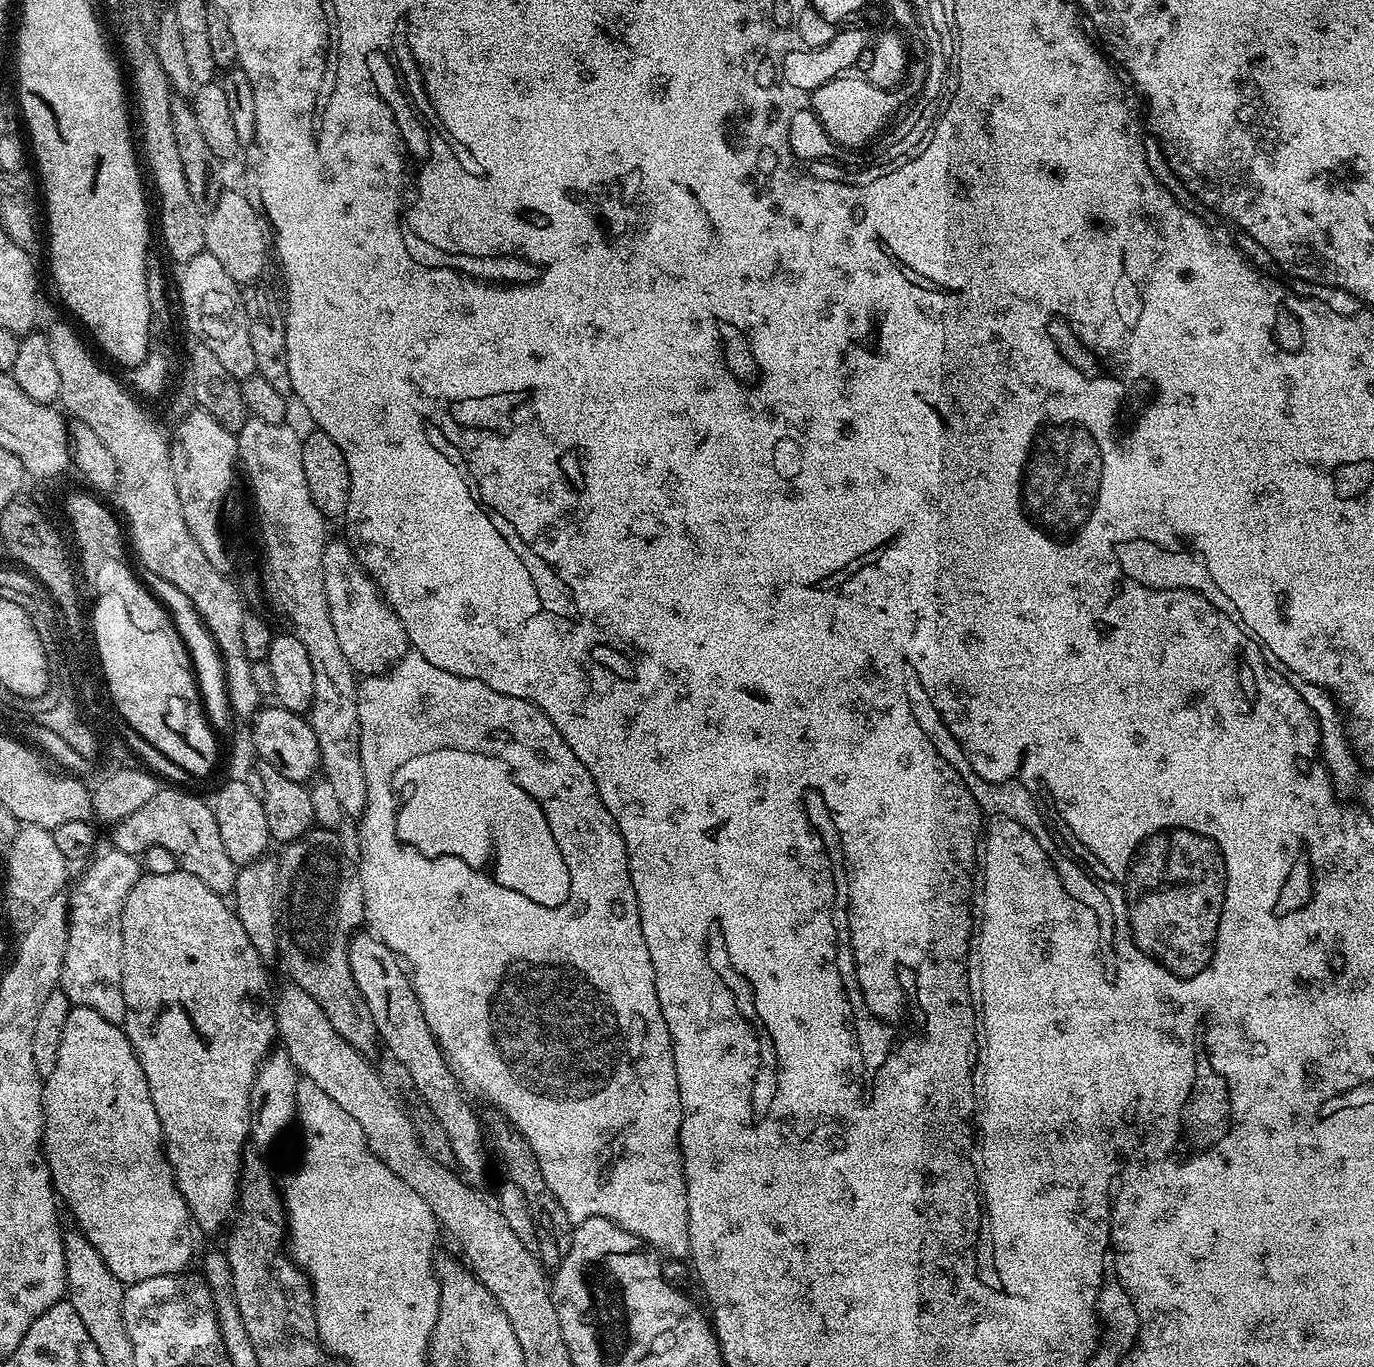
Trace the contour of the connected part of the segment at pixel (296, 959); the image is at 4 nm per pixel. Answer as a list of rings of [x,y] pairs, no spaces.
[[[310,830],[292,843],[283,845],[284,853],[278,856],[278,956],[281,961],[284,959],[284,968],[288,971],[287,979],[302,986],[302,990],[306,990],[306,994],[310,994],[310,998],[314,998],[318,1006],[322,1006],[326,1018],[330,1018],[330,1026],[334,1026],[340,1037],[359,1050],[368,1050],[378,1040],[374,1018],[370,1014],[370,1006],[366,1006],[366,998],[362,998],[354,982],[354,974],[350,974],[348,961],[348,941],[366,920],[364,891],[359,867],[354,863],[353,857],[351,860],[344,853],[344,848],[336,841],[336,837],[335,831]]]

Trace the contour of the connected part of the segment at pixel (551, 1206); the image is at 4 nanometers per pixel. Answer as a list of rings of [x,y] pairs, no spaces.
[[[496,1118],[497,1120],[487,1121],[486,1132],[490,1137],[490,1148],[493,1153],[500,1155],[500,1160],[504,1163],[504,1176],[510,1182],[514,1182],[514,1186],[519,1186],[522,1194],[526,1194],[526,1202],[528,1208],[532,1211],[533,1220],[537,1221],[536,1225],[536,1247],[535,1251],[538,1253],[540,1263],[544,1265],[545,1269],[554,1270],[566,1258],[566,1254],[572,1245],[572,1234],[574,1231],[573,1222],[566,1214],[564,1207],[558,1202],[558,1197],[554,1194],[554,1190],[550,1190],[550,1186],[546,1186],[546,1178],[542,1178],[540,1167],[536,1161],[534,1150],[530,1150],[530,1146],[524,1140],[523,1136],[516,1131],[513,1125],[509,1124],[503,1118]]]

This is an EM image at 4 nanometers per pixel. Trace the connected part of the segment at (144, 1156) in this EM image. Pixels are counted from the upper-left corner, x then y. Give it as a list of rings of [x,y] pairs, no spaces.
[[[73,1007],[66,1018],[66,1026],[62,1029],[62,1046],[58,1046],[58,1062],[54,1062],[54,1074],[43,1081],[44,1085],[44,1138],[42,1147],[44,1158],[48,1162],[48,1173],[52,1175],[52,1187],[62,1201],[63,1207],[72,1211],[76,1219],[75,1227],[83,1232],[91,1242],[94,1250],[102,1254],[102,1262],[110,1266],[110,1274],[127,1286],[134,1282],[142,1282],[146,1278],[158,1278],[166,1274],[185,1271],[189,1267],[188,1259],[192,1256],[192,1232],[194,1221],[188,1214],[188,1204],[176,1185],[172,1168],[168,1165],[168,1153],[164,1151],[164,1131],[160,1129],[158,1114],[154,1110],[154,1102],[150,1102],[150,1086],[146,1082],[146,1074],[134,1054],[123,1027],[114,1022],[106,1022],[98,1010]]]

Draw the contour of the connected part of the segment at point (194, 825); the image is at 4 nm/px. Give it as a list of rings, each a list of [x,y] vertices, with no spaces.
[[[157,787],[154,798],[146,802],[134,814],[115,821],[111,825],[111,847],[126,854],[139,857],[152,846],[162,846],[174,854],[183,871],[194,874],[201,882],[206,882],[210,890],[227,897],[235,889],[238,865],[226,854],[222,846],[222,834],[218,834],[218,822],[212,812],[212,805],[206,799],[199,800],[188,792],[179,792],[176,788]]]

